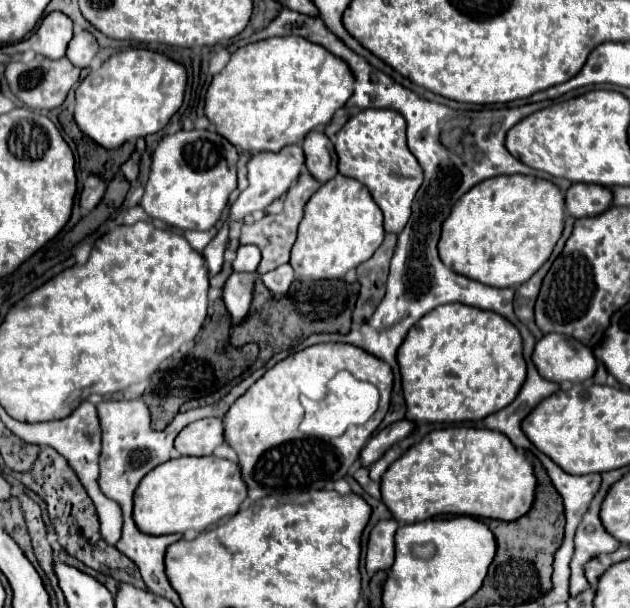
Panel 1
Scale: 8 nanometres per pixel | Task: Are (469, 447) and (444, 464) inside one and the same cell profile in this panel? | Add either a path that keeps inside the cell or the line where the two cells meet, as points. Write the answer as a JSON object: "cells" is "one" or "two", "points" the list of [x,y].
{"cells":"one","points":[[460,461]]}

